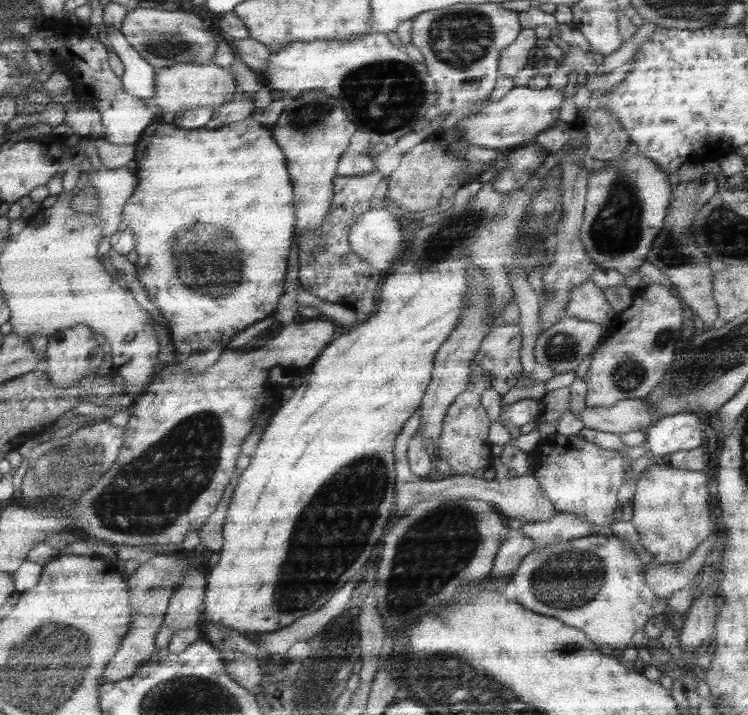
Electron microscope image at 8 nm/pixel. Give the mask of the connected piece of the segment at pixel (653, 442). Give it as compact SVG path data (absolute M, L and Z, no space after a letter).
M695 414L661 416L659 422L645 430L643 450L665 458L673 452L701 448L701 428L703 424L699 424L699 418Z

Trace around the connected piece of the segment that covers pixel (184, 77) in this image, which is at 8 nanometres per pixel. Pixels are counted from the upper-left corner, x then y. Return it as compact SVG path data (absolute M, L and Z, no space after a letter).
M213 62L209 64L177 64L171 68L165 68L165 72L157 74L157 96L153 98L153 108L159 112L189 112L197 108L213 108L215 112L231 104L239 96L237 78L233 72L229 72L223 66L217 66Z

